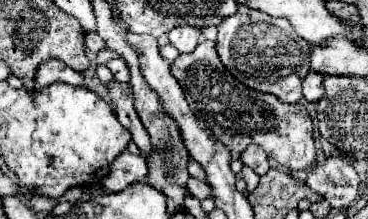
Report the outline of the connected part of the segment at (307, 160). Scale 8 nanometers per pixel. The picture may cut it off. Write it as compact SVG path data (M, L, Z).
M204 41L192 53L180 55L172 63L172 75L184 89L194 115L202 119L214 137L232 153L242 153L242 149L256 143L270 159L276 159L290 171L304 171L316 163L314 123L306 107L302 103L278 101L278 97L270 93L258 93L236 81L222 65L214 41Z

